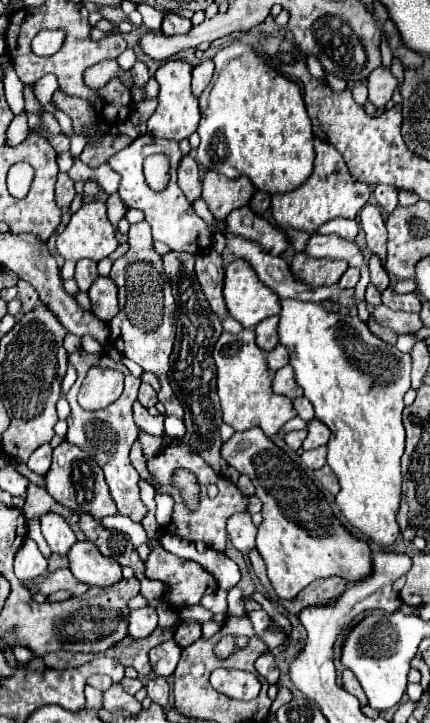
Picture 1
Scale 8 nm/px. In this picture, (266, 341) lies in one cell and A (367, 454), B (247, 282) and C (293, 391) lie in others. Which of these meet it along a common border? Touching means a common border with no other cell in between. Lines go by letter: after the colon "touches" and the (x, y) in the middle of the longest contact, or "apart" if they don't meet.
A: touches (277, 328)
B: touches (265, 318)
C: apart

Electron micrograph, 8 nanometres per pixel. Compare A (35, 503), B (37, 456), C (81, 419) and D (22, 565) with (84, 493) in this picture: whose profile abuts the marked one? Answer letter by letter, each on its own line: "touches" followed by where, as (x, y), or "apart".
A: touches (47, 493)
B: touches (50, 463)
C: touches (99, 467)
D: apart

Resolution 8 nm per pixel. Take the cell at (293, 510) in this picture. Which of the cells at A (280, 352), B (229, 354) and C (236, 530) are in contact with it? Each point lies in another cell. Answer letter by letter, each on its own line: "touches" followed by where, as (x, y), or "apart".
A: apart
B: touches (252, 427)
C: touches (255, 538)

